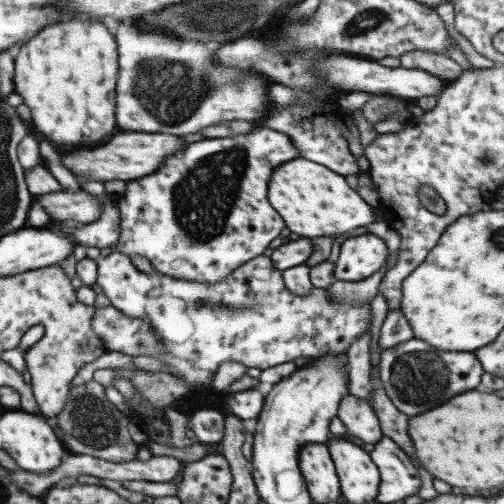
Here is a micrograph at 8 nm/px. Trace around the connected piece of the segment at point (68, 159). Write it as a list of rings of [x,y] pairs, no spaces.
[[[121,132],[115,134],[107,144],[85,150],[73,150],[61,156],[61,164],[71,172],[71,174],[81,174],[91,180],[123,180],[130,181],[141,176],[147,176],[153,172],[165,154],[173,154],[177,148],[183,146],[183,140],[169,136],[169,134],[147,134],[147,132]]]

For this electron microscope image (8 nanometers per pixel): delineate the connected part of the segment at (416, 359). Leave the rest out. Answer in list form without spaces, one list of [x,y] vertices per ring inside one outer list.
[[[415,338],[382,349],[378,360],[378,376],[386,395],[393,406],[407,416],[437,408],[447,398],[475,388],[481,374],[483,370],[471,352],[443,352]]]

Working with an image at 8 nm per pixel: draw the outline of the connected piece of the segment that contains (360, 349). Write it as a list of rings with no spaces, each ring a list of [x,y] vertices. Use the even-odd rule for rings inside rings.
[[[369,328],[356,336],[343,353],[348,362],[347,394],[364,400],[369,406],[371,396],[370,365],[369,365]]]

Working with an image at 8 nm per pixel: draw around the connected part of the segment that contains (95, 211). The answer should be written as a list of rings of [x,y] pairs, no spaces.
[[[51,192],[45,196],[39,196],[37,202],[45,210],[49,219],[73,220],[77,224],[89,224],[98,220],[101,214],[100,204],[97,198],[85,194],[85,192]]]

